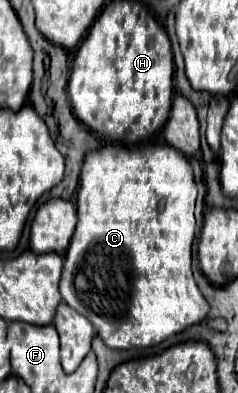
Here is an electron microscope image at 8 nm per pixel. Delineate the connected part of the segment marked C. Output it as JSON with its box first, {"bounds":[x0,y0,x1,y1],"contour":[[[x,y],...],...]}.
{"bounds":[60,145,210,349],"contour":[[[104,145],[82,161],[82,173],[80,173],[80,185],[76,195],[76,207],[78,207],[78,225],[72,235],[70,247],[66,251],[68,259],[64,257],[64,269],[60,277],[60,295],[66,305],[76,309],[80,315],[84,315],[96,329],[96,333],[102,337],[102,341],[112,349],[130,349],[130,347],[152,347],[162,343],[164,339],[184,331],[186,327],[200,323],[206,319],[210,305],[200,293],[194,275],[192,275],[192,241],[194,241],[194,199],[196,199],[196,183],[194,173],[188,163],[188,159],[176,151],[170,149],[170,145],[136,145],[136,147],[124,147],[124,145]]]}

